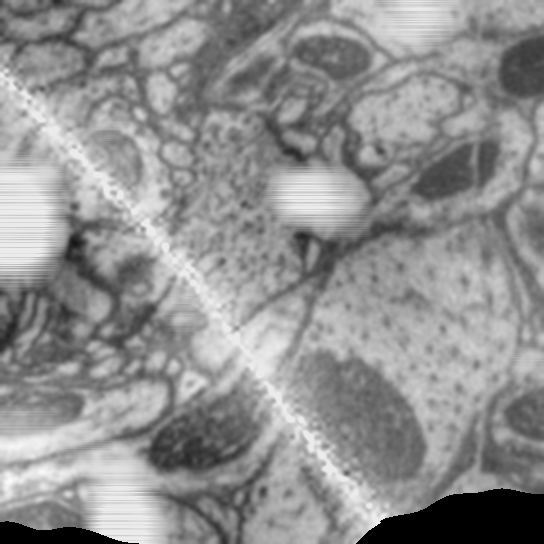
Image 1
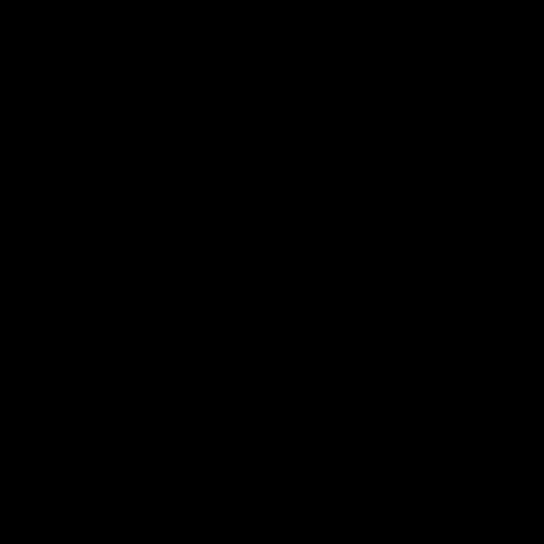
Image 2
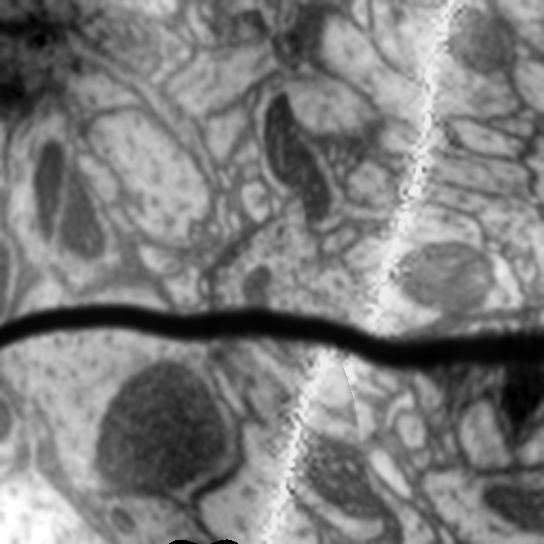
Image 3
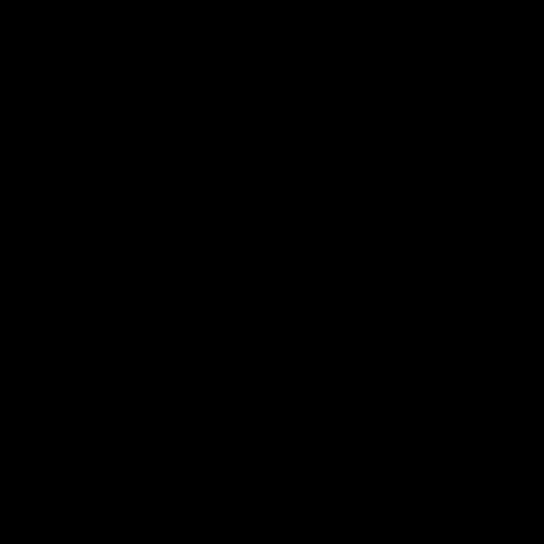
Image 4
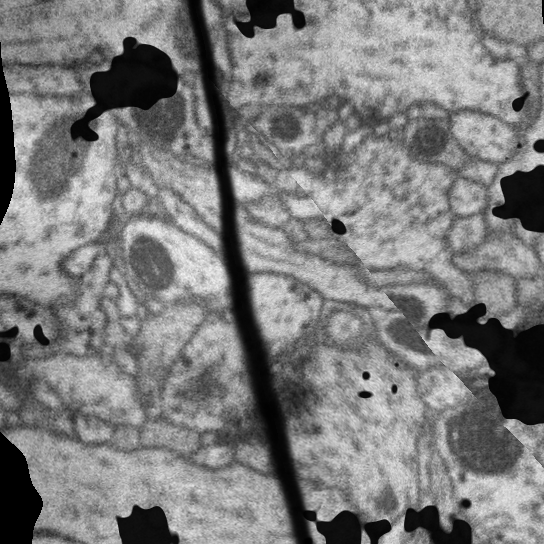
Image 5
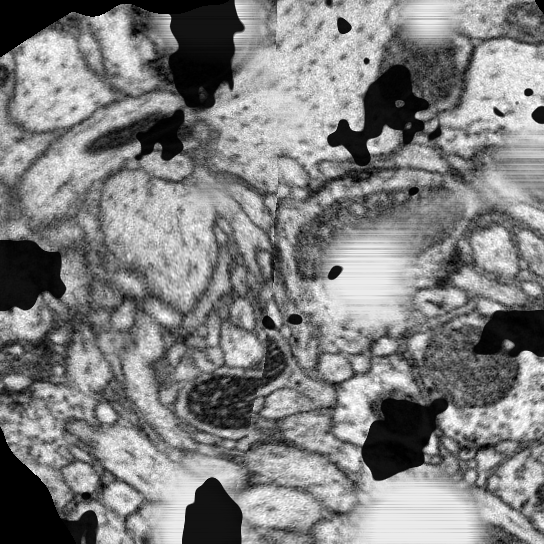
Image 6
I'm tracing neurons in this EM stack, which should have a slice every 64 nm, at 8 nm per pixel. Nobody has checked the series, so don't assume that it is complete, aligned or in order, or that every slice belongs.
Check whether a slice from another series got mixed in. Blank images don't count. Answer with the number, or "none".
5

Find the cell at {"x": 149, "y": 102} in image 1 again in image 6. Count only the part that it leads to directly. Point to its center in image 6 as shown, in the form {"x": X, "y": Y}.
{"x": 282, "y": 403}

